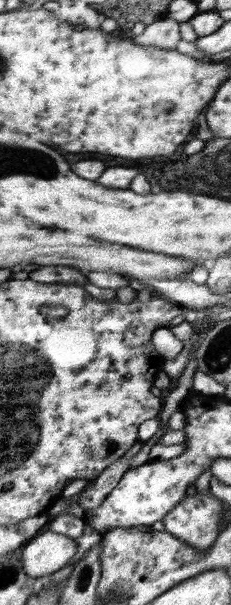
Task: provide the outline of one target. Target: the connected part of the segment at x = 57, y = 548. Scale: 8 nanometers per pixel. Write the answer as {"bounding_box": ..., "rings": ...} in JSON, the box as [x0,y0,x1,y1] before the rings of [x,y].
{"bounding_box":[22,531,77,578],"rings":[[[46,531],[25,543],[22,563],[31,578],[49,577],[69,564],[77,552],[77,541],[58,532]]]}

